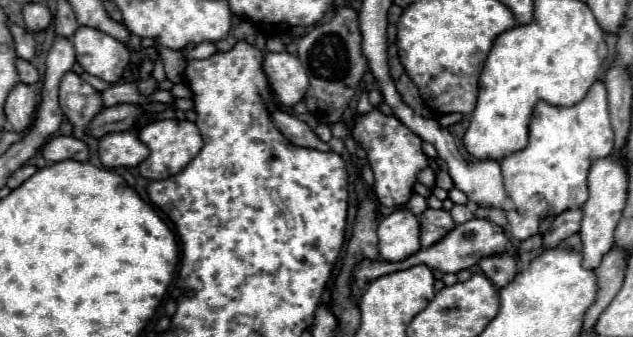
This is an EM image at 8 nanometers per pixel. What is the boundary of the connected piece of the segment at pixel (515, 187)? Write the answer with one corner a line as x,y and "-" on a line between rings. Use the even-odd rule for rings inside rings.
596,81
590,87
588,95
572,107
554,107
554,105
548,105
548,103
540,101
534,107
534,113
532,113
532,119
530,119
530,143
528,143
528,147
504,157
502,163
500,163
506,193
516,207
516,211
508,213
510,235
518,241
524,241
524,239
538,233
540,219
556,217
562,211
582,207
588,199
586,177
588,177
590,165
600,157
608,157
612,151
614,151
614,131
612,131
612,125
610,125
606,87
604,87
602,81

